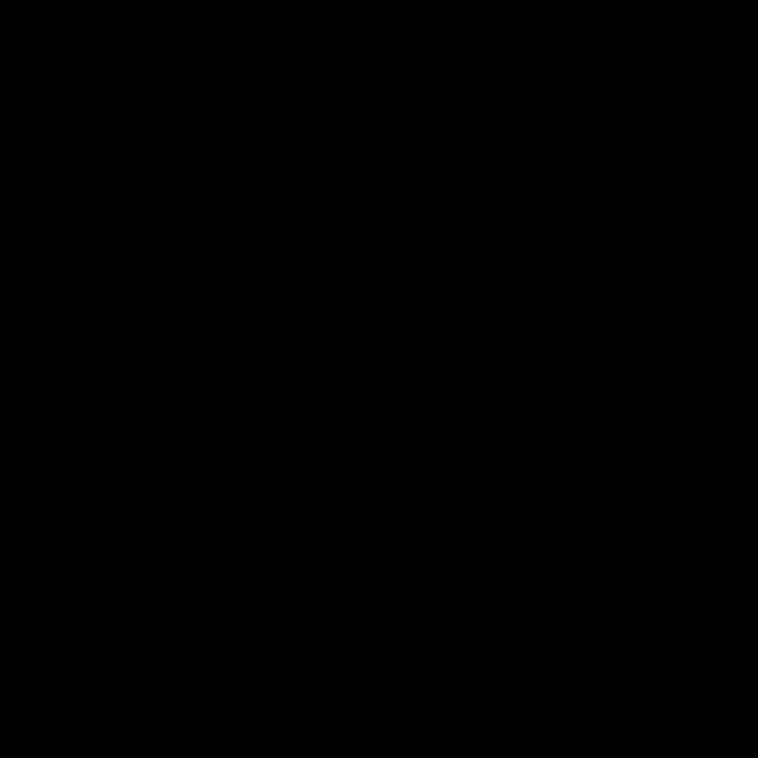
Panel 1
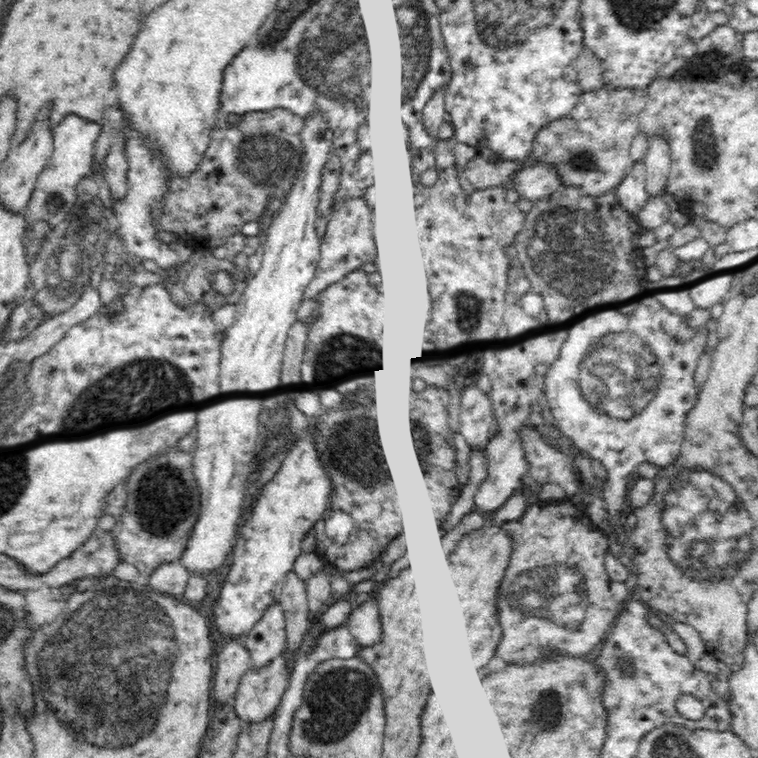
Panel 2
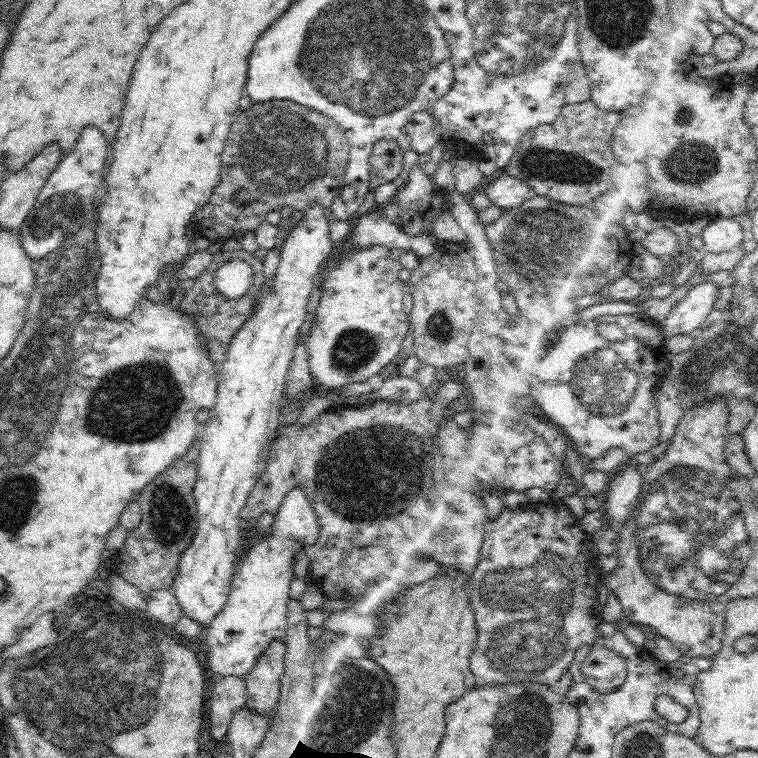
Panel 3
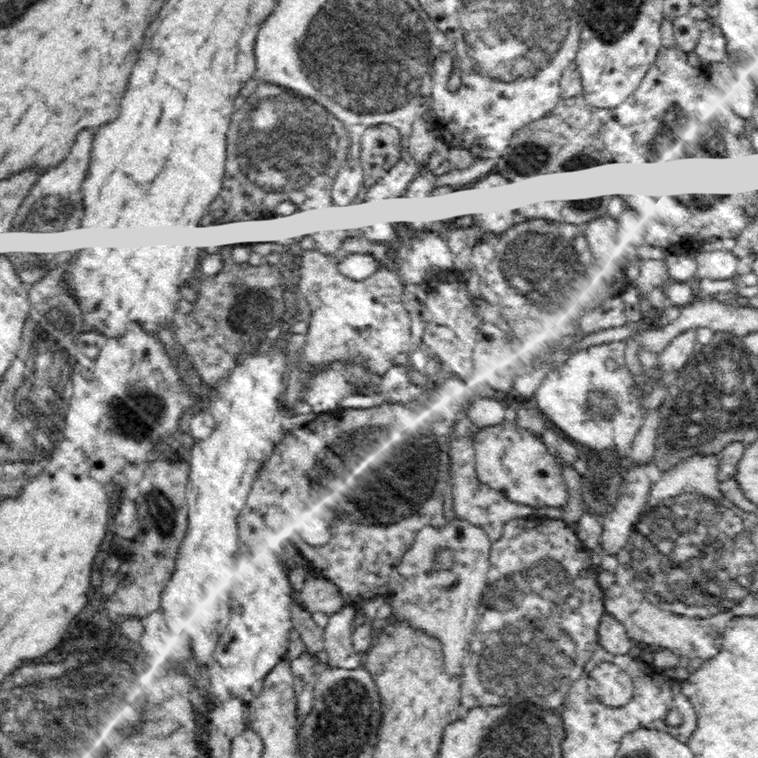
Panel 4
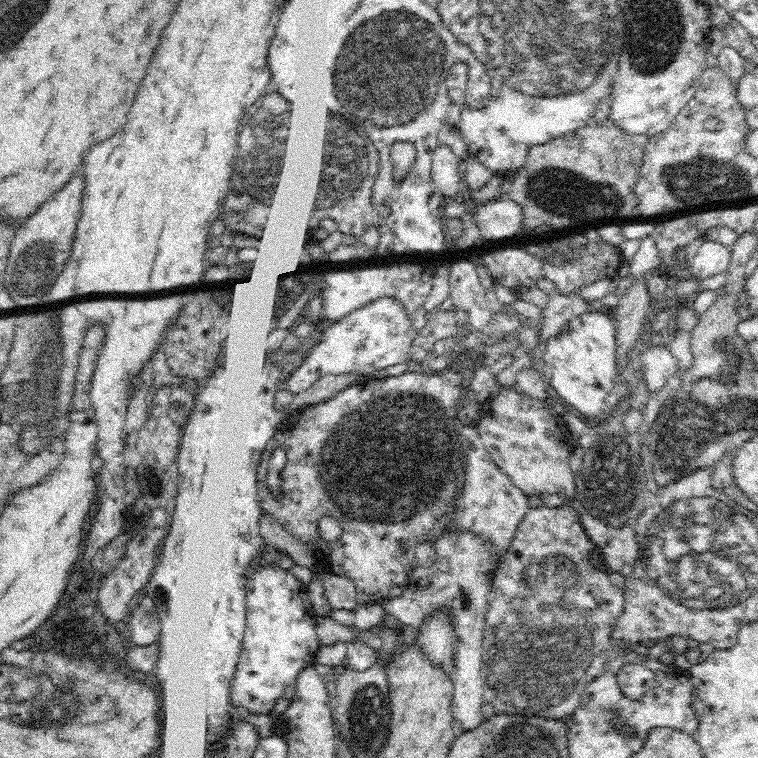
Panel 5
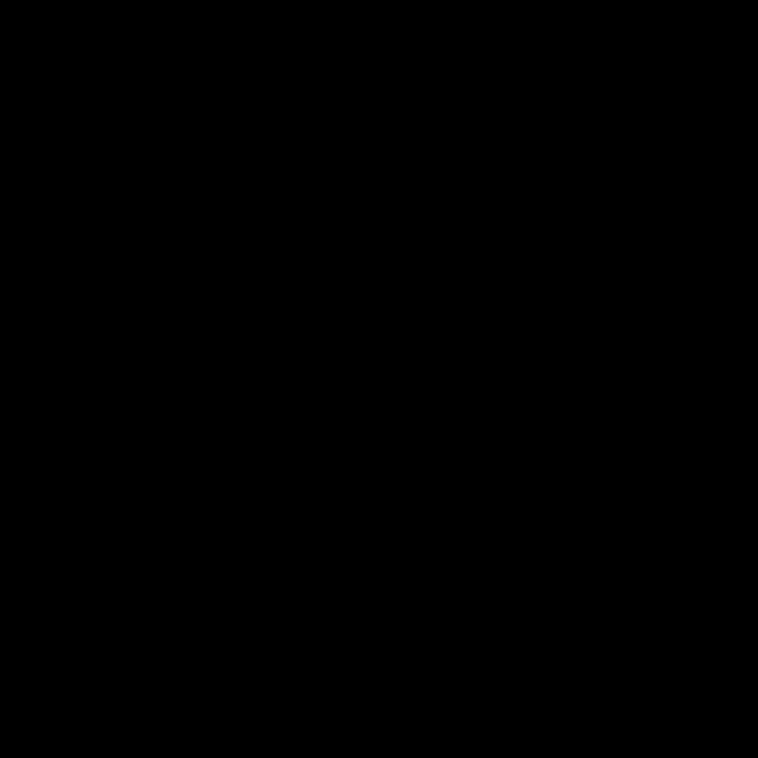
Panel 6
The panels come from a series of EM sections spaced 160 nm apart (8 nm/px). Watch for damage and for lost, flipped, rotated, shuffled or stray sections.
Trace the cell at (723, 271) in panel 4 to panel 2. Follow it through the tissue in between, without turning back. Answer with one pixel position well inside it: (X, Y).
(749, 235)

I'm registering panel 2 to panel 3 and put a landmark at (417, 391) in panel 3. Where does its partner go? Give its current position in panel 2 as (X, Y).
(436, 371)

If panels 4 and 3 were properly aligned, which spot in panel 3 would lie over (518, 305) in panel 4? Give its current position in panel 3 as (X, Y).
(519, 290)

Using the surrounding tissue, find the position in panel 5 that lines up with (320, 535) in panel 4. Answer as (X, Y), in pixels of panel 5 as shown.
(330, 528)

